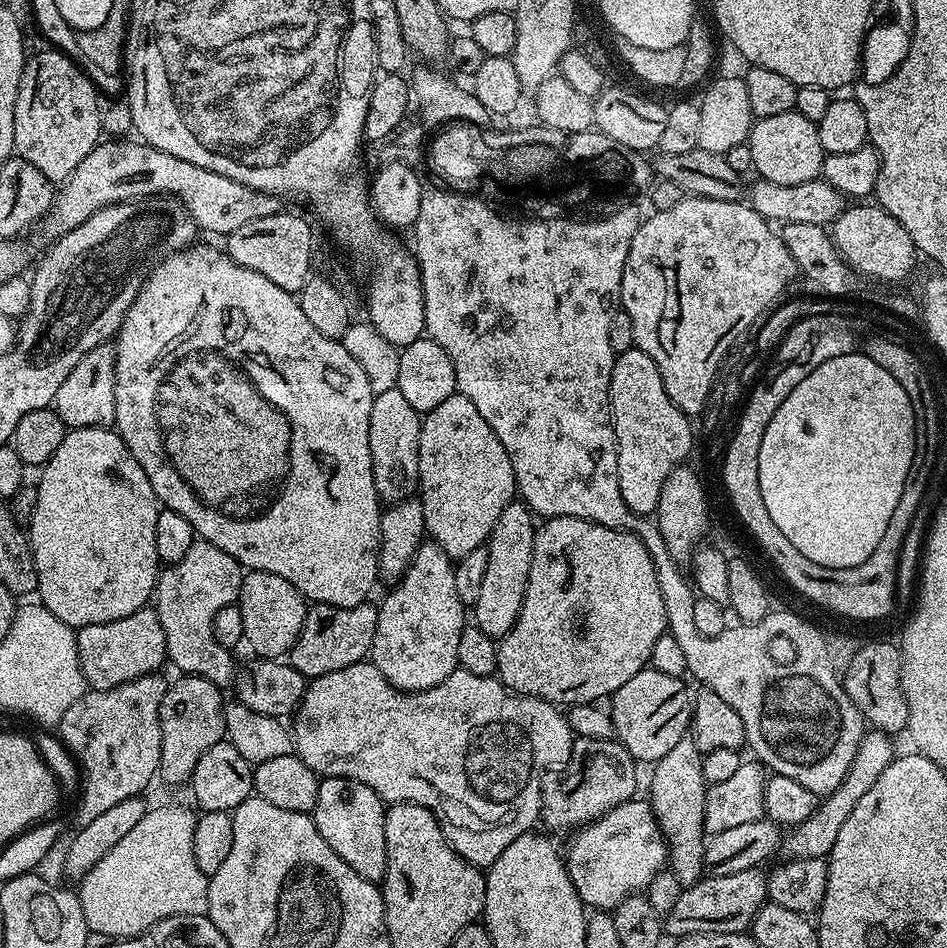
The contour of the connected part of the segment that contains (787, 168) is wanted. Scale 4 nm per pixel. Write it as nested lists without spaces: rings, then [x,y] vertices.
[[[794,110],[786,114],[774,114],[774,118],[756,120],[746,141],[748,156],[756,167],[755,175],[778,186],[796,186],[817,179],[821,175],[826,153],[816,126],[810,122],[810,118],[802,118],[802,114]]]

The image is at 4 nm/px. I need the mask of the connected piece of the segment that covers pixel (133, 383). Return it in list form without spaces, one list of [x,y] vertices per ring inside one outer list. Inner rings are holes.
[[[188,246],[183,250],[169,256],[147,280],[144,281],[144,287],[141,288],[138,298],[130,306],[130,310],[124,315],[124,320],[120,324],[120,330],[114,340],[116,349],[116,423],[115,431],[120,433],[124,439],[125,446],[130,450],[130,454],[142,466],[146,478],[150,478],[150,486],[154,490],[157,501],[163,507],[174,510],[190,522],[190,526],[195,530],[197,537],[230,554],[240,564],[241,569],[251,570],[253,572],[269,572],[278,574],[278,578],[286,578],[304,596],[305,601],[318,604],[333,604],[339,608],[353,608],[359,604],[365,603],[369,599],[368,591],[372,587],[377,587],[380,571],[378,570],[378,550],[380,549],[380,513],[382,511],[381,501],[376,494],[374,486],[374,474],[372,473],[372,459],[370,458],[370,406],[372,405],[373,392],[366,378],[366,373],[362,366],[351,357],[350,351],[340,340],[331,340],[318,330],[314,330],[307,319],[306,314],[302,314],[302,306],[299,299],[293,293],[282,290],[282,286],[274,286],[270,278],[262,278],[254,270],[246,270],[242,266],[235,264],[223,251],[215,252],[212,248],[196,248],[197,246]]]

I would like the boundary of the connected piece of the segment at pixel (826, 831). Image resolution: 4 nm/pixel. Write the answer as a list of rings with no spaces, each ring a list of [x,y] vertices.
[[[865,731],[858,746],[858,752],[854,754],[854,762],[850,762],[850,770],[846,770],[846,778],[842,778],[842,782],[836,789],[819,801],[816,811],[810,814],[810,818],[795,825],[789,831],[792,833],[789,836],[787,833],[783,837],[782,852],[785,852],[785,857],[794,860],[824,860],[827,857],[834,842],[838,842],[838,833],[842,830],[842,822],[846,822],[846,818],[850,818],[850,810],[854,810],[854,806],[858,806],[862,794],[866,794],[866,790],[870,790],[870,786],[874,786],[874,782],[878,782],[878,774],[882,774],[882,770],[886,770],[886,766],[890,766],[890,762],[894,759],[892,744],[888,740],[891,739],[887,732]]]

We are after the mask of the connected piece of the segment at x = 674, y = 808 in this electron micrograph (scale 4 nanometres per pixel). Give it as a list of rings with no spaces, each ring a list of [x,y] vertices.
[[[685,734],[660,760],[651,765],[652,781],[648,784],[646,799],[652,806],[652,813],[658,822],[660,832],[668,843],[670,868],[681,889],[694,886],[702,879],[704,864],[704,810],[708,788],[702,774],[704,757],[691,735]]]

